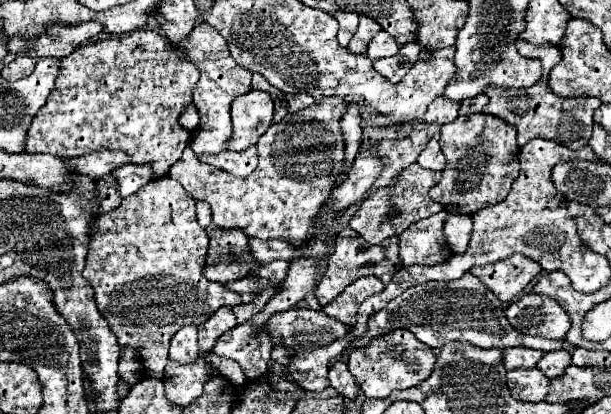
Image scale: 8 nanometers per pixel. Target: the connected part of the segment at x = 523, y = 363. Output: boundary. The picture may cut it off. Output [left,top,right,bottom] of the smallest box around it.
[505,347,543,369]

